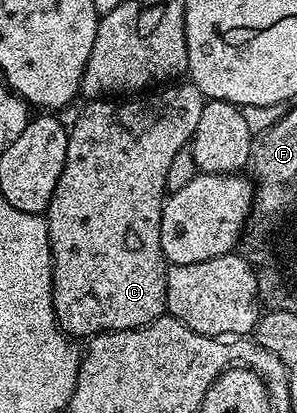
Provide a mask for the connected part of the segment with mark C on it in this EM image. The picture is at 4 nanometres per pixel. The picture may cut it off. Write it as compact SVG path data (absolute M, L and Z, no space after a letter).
M173 83L168 87L158 88L148 95L137 95L132 99L90 100L86 104L89 106L78 115L77 122L69 129L67 159L63 163L63 175L59 175L59 183L55 183L55 195L51 195L51 203L43 216L49 228L49 246L53 252L53 310L57 316L58 325L66 334L74 338L88 339L110 329L137 329L140 325L150 325L152 321L158 321L166 316L167 262L161 246L161 212L169 189L167 171L171 171L171 159L175 159L175 151L186 148L192 142L195 127L199 127L199 115L203 115L203 107L207 100L197 85L177 84L181 83Z

